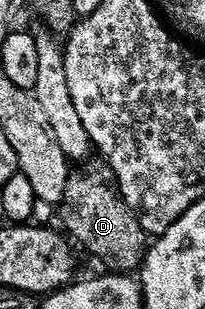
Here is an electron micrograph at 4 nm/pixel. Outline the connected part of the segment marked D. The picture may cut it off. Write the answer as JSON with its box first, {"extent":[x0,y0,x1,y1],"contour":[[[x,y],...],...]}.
{"extent":[60,168,149,273],"contour":[[[108,168],[95,169],[81,181],[72,180],[60,206],[64,230],[99,259],[109,259],[108,270],[131,273],[138,270],[148,254],[149,235],[142,229],[141,218],[125,202]]]}

